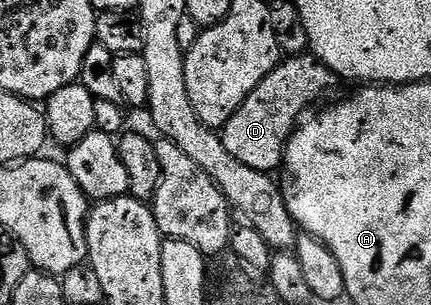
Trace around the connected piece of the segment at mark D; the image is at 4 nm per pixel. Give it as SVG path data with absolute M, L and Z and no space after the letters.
M310 53L295 55L292 59L284 58L221 129L225 149L251 169L268 173L278 170L291 135L304 118L303 110L310 103L322 104L322 99L334 89L335 83L337 76Z

